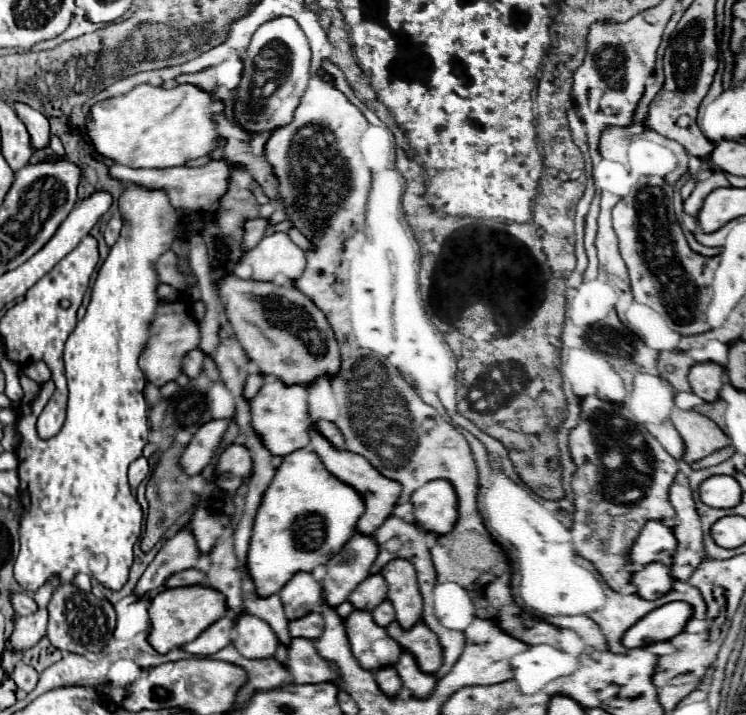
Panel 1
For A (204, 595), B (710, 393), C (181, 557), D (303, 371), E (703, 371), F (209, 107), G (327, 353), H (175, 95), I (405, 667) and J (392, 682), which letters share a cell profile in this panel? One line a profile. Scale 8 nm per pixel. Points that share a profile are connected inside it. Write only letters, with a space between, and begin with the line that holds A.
A
B E
C
D G
F H
I
J

